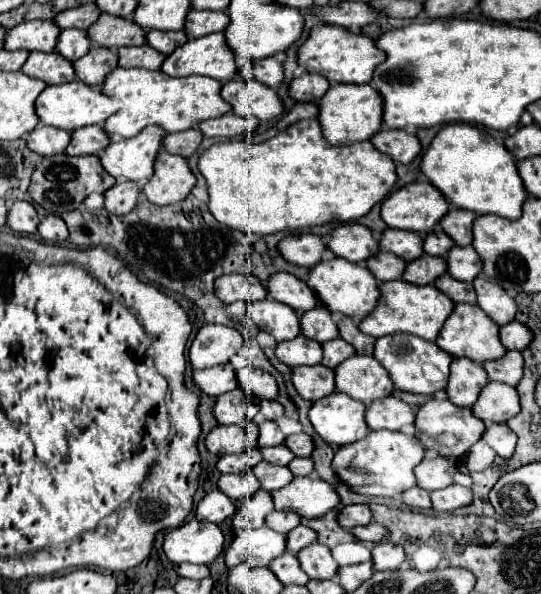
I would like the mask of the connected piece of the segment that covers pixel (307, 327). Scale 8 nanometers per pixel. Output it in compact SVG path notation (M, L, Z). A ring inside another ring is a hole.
M317 306L313 310L303 312L299 326L301 326L301 334L309 340L315 340L315 342L333 340L339 336L339 330L331 318L331 312L323 306Z

